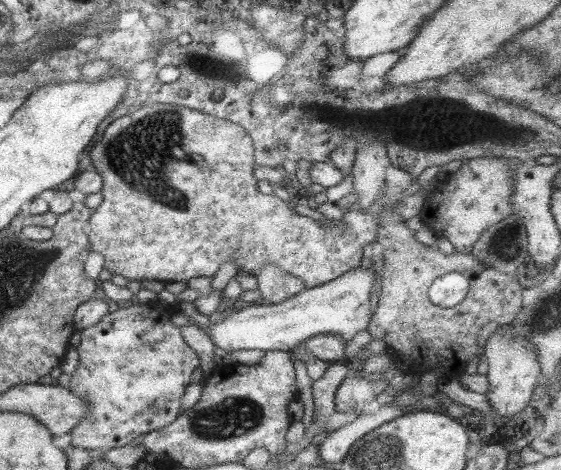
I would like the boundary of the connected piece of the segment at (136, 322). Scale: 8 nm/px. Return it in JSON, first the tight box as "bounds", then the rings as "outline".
{"bounds":[68,298,198,452],"outline":[[[156,298],[153,302],[131,305],[129,308],[103,316],[97,324],[80,331],[79,364],[70,374],[68,388],[73,395],[85,399],[85,417],[70,431],[69,444],[89,450],[107,452],[111,448],[125,446],[139,434],[164,428],[176,420],[180,413],[179,398],[191,380],[191,372],[198,367],[198,357],[189,349],[180,334],[180,328],[173,326],[169,318],[179,313],[176,300],[165,302]]]}

